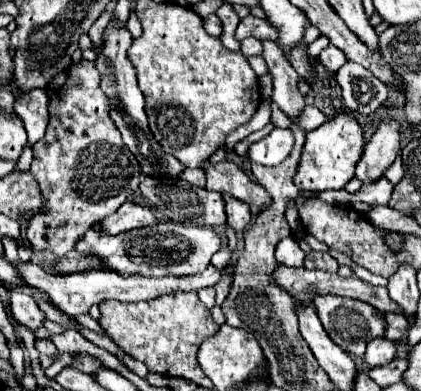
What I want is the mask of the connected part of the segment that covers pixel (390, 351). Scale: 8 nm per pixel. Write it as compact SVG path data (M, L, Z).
M376 338L368 342L366 354L364 354L364 362L374 368L374 366L384 366L388 364L396 354L396 344L386 340L386 338Z

